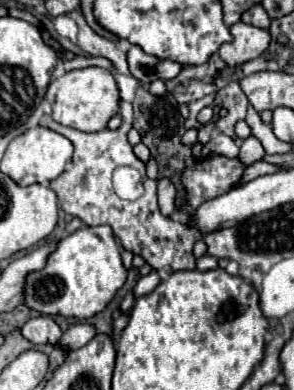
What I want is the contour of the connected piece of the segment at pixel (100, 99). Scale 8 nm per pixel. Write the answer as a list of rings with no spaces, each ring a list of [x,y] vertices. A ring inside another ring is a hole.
[[[83,68],[65,72],[61,78],[49,84],[45,100],[53,106],[53,120],[71,126],[81,132],[101,132],[107,128],[107,122],[119,112],[119,90],[115,78],[105,68]]]

